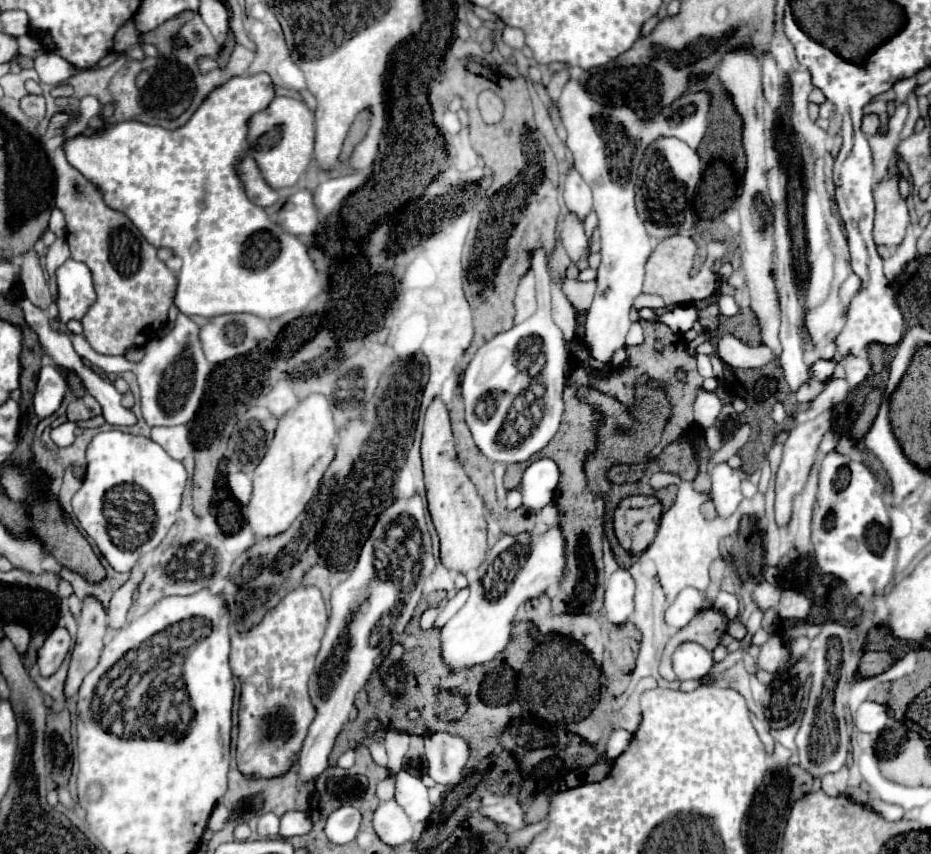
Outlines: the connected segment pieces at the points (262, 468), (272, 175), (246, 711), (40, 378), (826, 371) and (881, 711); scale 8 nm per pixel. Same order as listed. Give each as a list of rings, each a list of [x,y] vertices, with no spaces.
[[[311,393],[279,419],[275,437],[263,461],[253,471],[253,497],[247,509],[247,519],[257,537],[283,533],[305,509],[317,491],[325,469],[335,459],[335,437],[337,427],[333,421],[333,405],[331,399],[321,393]]]
[[[275,97],[269,109],[255,113],[249,121],[247,133],[247,155],[255,159],[261,175],[273,189],[293,187],[305,173],[309,161],[313,159],[315,145],[315,117],[313,111],[293,97]]]
[[[301,585],[287,593],[265,617],[231,641],[229,665],[241,681],[237,769],[245,777],[275,779],[285,775],[297,761],[307,729],[317,711],[307,693],[307,681],[327,627],[327,609],[321,591]]]
[[[51,365],[41,367],[41,371],[37,375],[37,391],[33,395],[35,413],[41,419],[51,417],[59,409],[67,391],[69,391],[67,379],[57,367],[51,367]]]
[[[835,359],[831,361],[817,361],[813,367],[811,367],[811,373],[815,379],[821,379],[821,381],[831,381],[831,373],[833,373],[833,367],[837,365]]]
[[[865,701],[855,715],[855,723],[859,731],[865,733],[875,733],[875,731],[883,731],[887,727],[887,709],[885,705],[879,705],[875,701]]]

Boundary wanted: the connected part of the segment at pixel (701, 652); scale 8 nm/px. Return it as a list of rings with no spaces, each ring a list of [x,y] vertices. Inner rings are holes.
[[[683,643],[673,653],[673,671],[679,681],[697,679],[703,685],[707,685],[713,681],[713,677],[709,675],[713,665],[715,665],[715,659],[711,651],[707,651],[697,643]]]

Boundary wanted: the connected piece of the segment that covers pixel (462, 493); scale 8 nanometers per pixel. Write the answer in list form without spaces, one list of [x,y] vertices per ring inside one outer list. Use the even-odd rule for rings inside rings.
[[[435,397],[425,413],[423,423],[423,439],[421,439],[421,461],[423,461],[423,475],[425,475],[425,489],[427,489],[427,503],[431,521],[437,529],[439,543],[441,543],[441,563],[447,569],[455,569],[459,573],[467,573],[479,567],[485,559],[487,551],[487,521],[483,499],[479,497],[475,485],[469,481],[465,469],[459,463],[453,433],[449,423],[449,411],[445,403]]]

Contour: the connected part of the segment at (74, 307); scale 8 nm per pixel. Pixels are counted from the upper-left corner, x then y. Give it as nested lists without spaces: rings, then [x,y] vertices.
[[[67,259],[57,269],[57,285],[59,285],[59,319],[67,323],[69,319],[81,319],[85,309],[95,301],[95,289],[91,281],[91,273],[85,263],[75,259]]]

